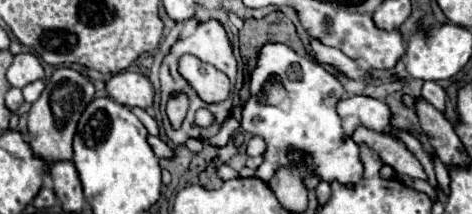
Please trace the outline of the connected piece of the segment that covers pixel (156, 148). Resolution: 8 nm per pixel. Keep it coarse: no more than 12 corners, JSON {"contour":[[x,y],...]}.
{"contour":[[149,135],[147,143],[159,159],[171,157],[173,151],[159,137]]}

